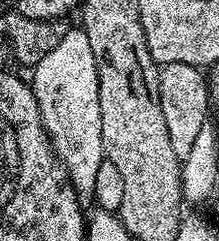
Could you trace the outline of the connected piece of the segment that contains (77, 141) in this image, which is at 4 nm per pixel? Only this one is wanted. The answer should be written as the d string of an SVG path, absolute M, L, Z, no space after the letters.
M84 29L66 30L63 41L43 57L32 68L31 86L35 101L39 105L41 120L55 148L55 154L78 196L92 196L95 189L95 173L103 162L105 147L103 141L103 121L99 109L99 73L95 65L95 53L91 51L91 41L87 41Z

